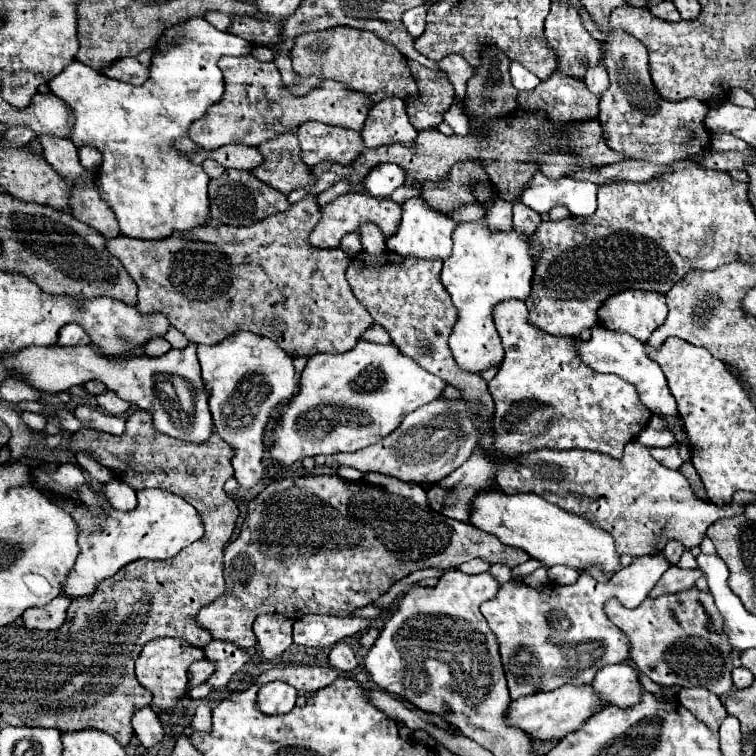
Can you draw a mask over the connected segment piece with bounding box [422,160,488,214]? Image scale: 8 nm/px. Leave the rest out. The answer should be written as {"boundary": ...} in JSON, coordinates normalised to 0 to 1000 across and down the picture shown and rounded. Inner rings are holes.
{"boundary":[[[619,212],[619,214],[606,214],[601,222],[595,222],[593,233],[587,238],[566,241],[558,249],[558,262],[577,275],[585,283],[593,283],[598,275],[608,270],[622,270],[630,267],[624,259],[624,241],[646,235],[640,220],[635,214]]]}

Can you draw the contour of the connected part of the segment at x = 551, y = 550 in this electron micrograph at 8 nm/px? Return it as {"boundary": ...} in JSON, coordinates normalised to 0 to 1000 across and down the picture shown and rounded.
{"boundary":[[[656,646],[643,653],[638,651],[630,656],[622,690],[651,709],[659,709],[667,720],[696,728],[704,738],[720,743],[722,749],[746,746],[762,754],[772,754],[780,746],[794,746],[799,757],[815,757],[820,746],[820,735],[815,733],[812,714],[804,704],[788,698],[770,683],[746,677],[741,669],[722,664],[709,653],[667,656]]]}

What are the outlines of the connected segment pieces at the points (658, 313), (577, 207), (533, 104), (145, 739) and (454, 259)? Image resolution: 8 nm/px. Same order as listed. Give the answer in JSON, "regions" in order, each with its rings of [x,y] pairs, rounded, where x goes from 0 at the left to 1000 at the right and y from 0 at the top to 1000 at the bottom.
{"regions":[[[[825,384],[807,392],[791,413],[791,429],[802,437],[831,439],[847,452],[854,452],[860,442],[881,423],[881,394],[873,386]]],[[[709,228],[698,246],[690,251],[689,267],[709,280],[728,280],[733,272],[746,270],[759,286],[783,286],[788,280],[791,243],[757,238],[725,238]]],[[[733,95],[725,106],[720,106],[706,122],[688,122],[685,140],[693,146],[720,146],[730,164],[746,167],[754,161],[770,161],[791,153],[791,130],[775,116],[770,106],[746,101],[743,95]]],[[[201,934],[177,937],[175,960],[177,960],[177,968],[180,968],[183,979],[185,979],[193,989],[201,989],[201,987],[209,984],[209,981],[214,979],[214,974],[217,974],[214,958],[212,958],[209,944],[204,942]]],[[[640,288],[632,294],[606,294],[601,333],[585,352],[582,373],[606,410],[606,423],[595,442],[595,460],[611,489],[638,492],[664,481],[667,460],[651,423],[651,407],[675,394],[696,397],[709,354],[706,341],[709,333],[704,333],[698,310],[685,310],[680,302],[672,307],[651,307]]]]}

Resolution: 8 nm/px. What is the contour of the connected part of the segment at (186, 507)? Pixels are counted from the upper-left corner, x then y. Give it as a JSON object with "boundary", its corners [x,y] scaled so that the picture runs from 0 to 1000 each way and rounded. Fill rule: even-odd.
{"boundary":[[[201,646],[201,648],[188,648],[185,651],[185,664],[177,675],[172,677],[122,677],[116,669],[106,661],[90,659],[90,656],[71,656],[63,653],[74,667],[85,672],[95,685],[101,685],[101,693],[106,698],[106,735],[101,738],[101,746],[95,757],[90,757],[85,767],[85,788],[93,791],[108,791],[119,788],[127,775],[151,762],[161,749],[169,743],[177,743],[180,738],[228,738],[233,735],[241,725],[251,722],[257,714],[270,709],[270,693],[265,680],[257,675],[254,667],[249,667],[243,659]]]}

